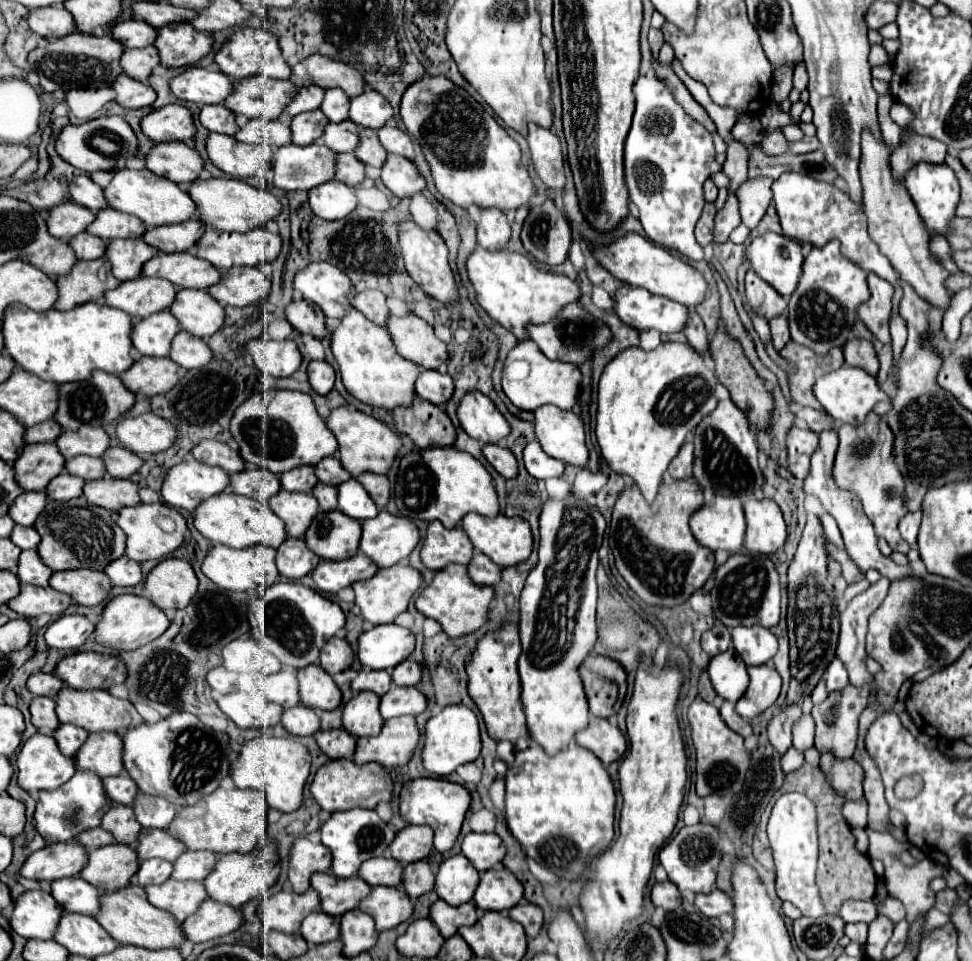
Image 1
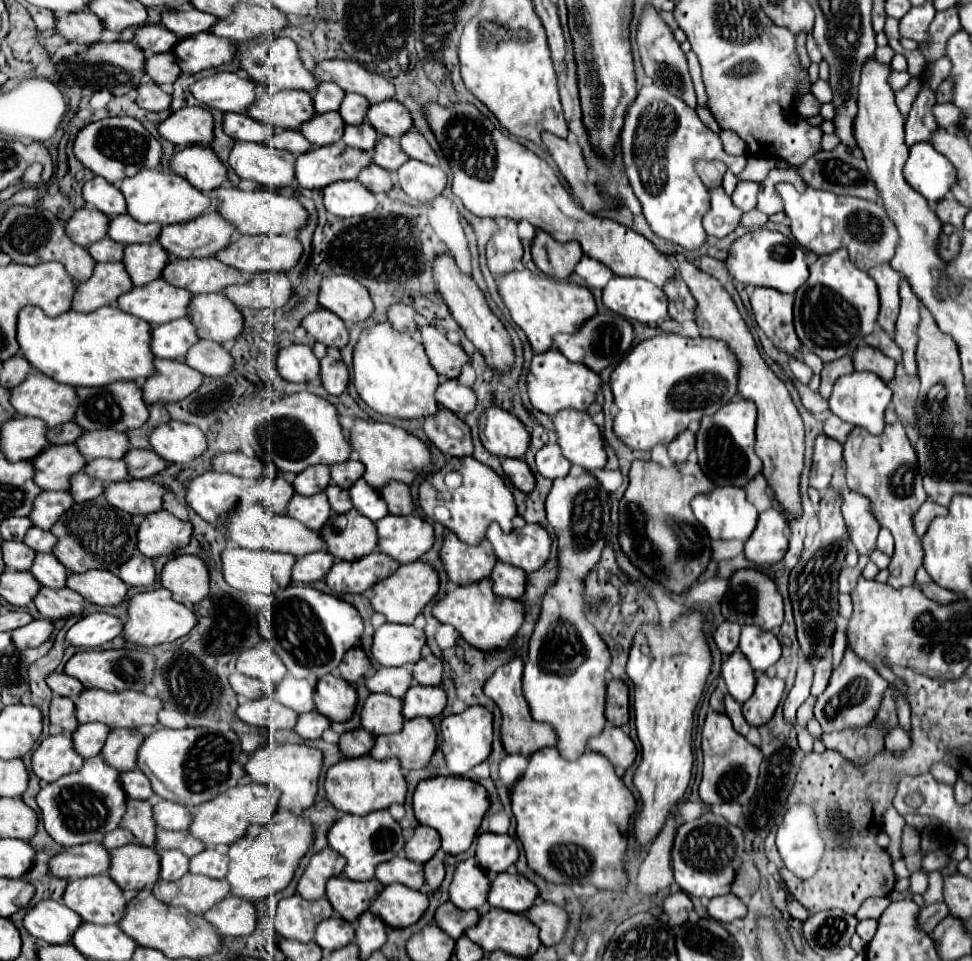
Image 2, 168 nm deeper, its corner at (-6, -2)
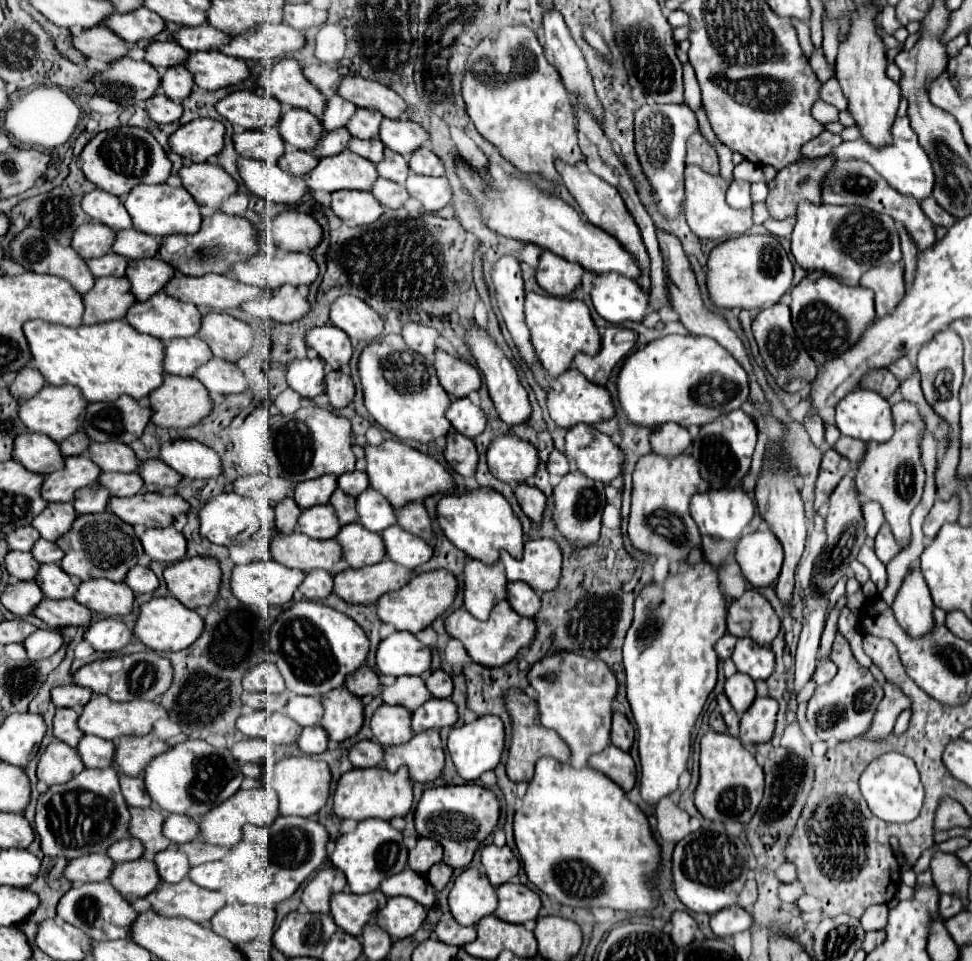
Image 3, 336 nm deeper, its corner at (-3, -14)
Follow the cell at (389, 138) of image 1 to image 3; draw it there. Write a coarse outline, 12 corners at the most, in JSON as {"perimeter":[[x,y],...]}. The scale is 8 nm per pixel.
{"perimeter":[[426,146],[408,156],[410,170],[444,176],[442,160]]}

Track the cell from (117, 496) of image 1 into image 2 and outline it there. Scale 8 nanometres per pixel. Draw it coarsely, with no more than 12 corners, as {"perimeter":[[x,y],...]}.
{"perimeter":[[151,480],[105,486],[105,500],[127,514],[161,510],[165,488]]}

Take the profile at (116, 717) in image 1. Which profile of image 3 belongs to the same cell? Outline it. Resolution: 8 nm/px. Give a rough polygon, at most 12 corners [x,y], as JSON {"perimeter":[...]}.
{"perimeter":[[92,696],[78,718],[106,740],[144,736],[166,718],[158,702]]}

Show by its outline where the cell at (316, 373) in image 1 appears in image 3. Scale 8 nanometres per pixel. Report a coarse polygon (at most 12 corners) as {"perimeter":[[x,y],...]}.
{"perimeter":[[344,372],[326,374],[326,394],[334,408],[354,400],[352,378]]}

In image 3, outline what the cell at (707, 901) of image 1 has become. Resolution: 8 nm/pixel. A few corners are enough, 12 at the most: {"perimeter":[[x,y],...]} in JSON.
{"perimeter":[[740,906],[710,918],[716,936],[728,938],[752,926],[752,914]]}

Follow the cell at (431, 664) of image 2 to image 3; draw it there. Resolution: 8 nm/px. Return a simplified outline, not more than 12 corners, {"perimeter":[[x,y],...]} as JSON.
{"perimeter":[[446,670],[430,672],[426,686],[436,698],[450,698],[454,686]]}

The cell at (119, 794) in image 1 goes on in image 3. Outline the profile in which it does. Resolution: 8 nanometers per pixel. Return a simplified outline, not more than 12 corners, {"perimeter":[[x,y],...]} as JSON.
{"perimeter":[[120,776],[128,806],[146,808],[152,800],[142,776]]}

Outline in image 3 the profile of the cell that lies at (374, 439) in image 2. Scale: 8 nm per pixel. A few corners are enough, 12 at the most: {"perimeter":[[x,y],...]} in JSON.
{"perimeter":[[366,444],[370,486],[396,510],[456,490],[432,456]]}

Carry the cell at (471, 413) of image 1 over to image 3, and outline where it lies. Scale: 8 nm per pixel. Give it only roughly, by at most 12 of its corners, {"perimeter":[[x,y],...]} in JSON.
{"perimeter":[[496,436],[488,468],[502,482],[526,482],[538,452],[518,436]]}

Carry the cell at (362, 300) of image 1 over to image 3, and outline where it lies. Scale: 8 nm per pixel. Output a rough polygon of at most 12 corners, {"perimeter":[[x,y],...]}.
{"perimeter":[[410,322],[404,342],[422,356],[436,352],[438,332]]}

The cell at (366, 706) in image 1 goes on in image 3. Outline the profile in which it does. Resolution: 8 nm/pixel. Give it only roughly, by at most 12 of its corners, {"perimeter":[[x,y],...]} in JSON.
{"perimeter":[[382,704],[370,728],[382,746],[412,738],[412,712]]}

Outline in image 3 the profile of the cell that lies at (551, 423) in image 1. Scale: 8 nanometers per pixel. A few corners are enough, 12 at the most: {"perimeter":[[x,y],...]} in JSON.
{"perimeter":[[586,424],[568,430],[566,454],[600,482],[626,458],[610,436]]}

